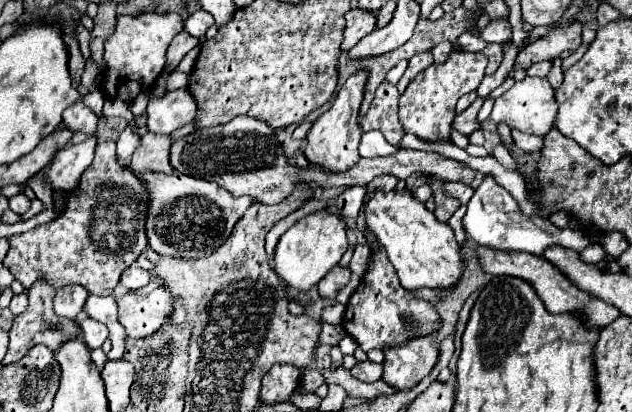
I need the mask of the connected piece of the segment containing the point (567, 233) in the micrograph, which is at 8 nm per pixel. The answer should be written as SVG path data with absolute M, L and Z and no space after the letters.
M487 175L485 181L481 181L475 195L471 197L467 205L467 213L463 217L463 227L477 245L495 247L495 251L527 251L533 255L543 255L547 245L557 243L557 245L563 245L567 249L581 253L589 243L589 239L583 237L581 231L575 231L575 229L559 231L549 219L543 219L537 215L529 217L521 213L517 201L503 187L499 187L491 175Z

